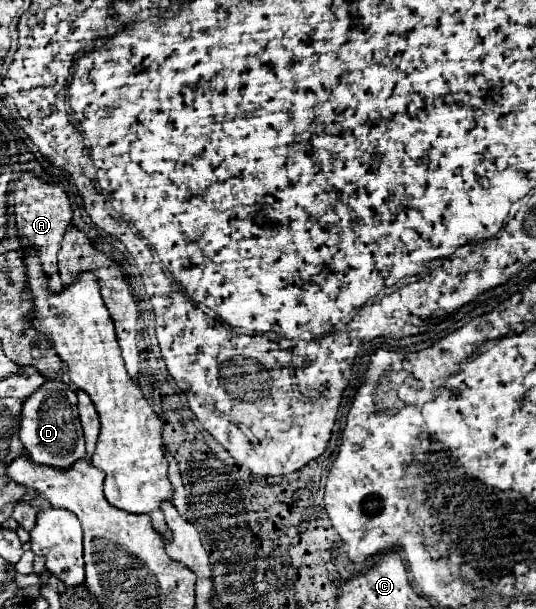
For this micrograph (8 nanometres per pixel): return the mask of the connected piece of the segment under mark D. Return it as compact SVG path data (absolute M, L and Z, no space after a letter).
M47 380L33 396L23 404L21 412L21 430L19 440L23 442L29 458L37 464L51 468L69 468L77 460L85 460L85 438L77 412L77 394L69 384Z

